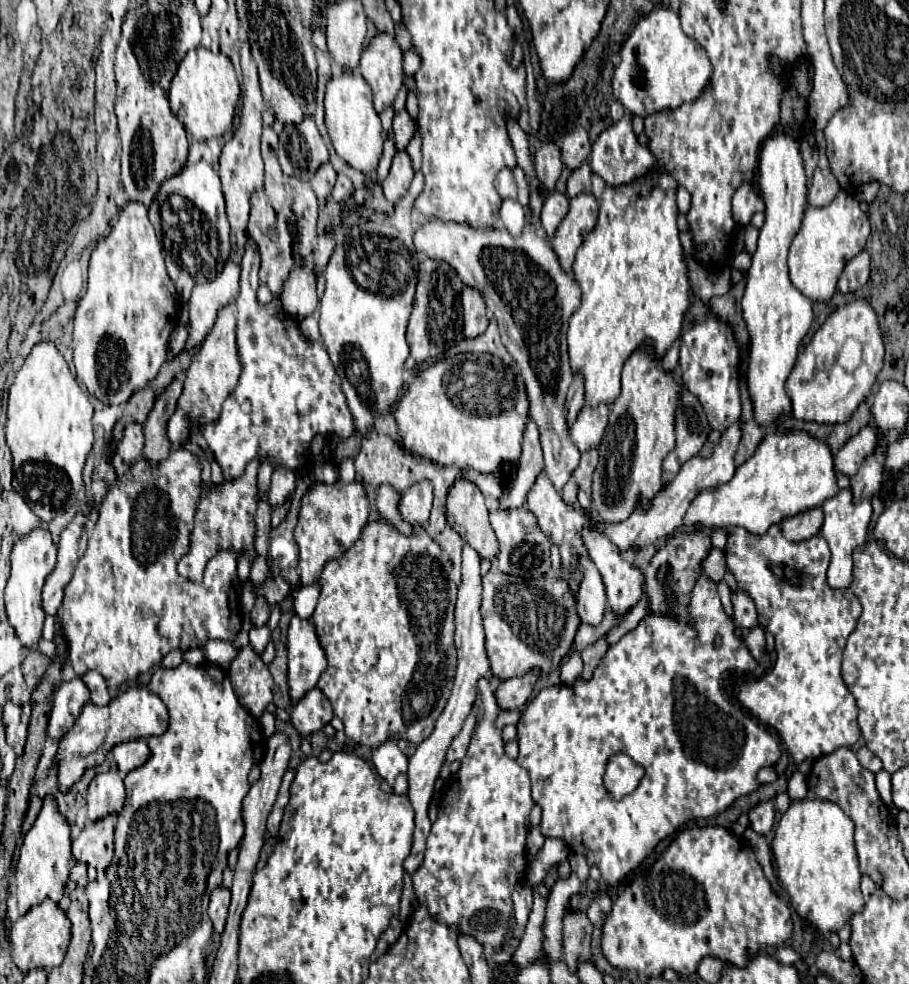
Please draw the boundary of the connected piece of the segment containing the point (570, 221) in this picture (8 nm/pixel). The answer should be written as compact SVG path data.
M579 194L571 198L571 208L559 224L555 236L551 238L551 248L553 252L557 252L559 264L561 268L565 268L567 274L571 272L575 252L581 246L585 234L595 228L597 208L599 206L593 194Z

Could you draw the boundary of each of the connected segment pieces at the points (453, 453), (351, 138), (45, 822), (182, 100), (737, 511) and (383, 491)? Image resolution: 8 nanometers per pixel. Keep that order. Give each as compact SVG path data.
M459 354L421 370L397 402L393 416L401 436L401 448L407 454L441 466L469 466L489 474L499 472L505 464L515 466L519 462L523 428L529 416L529 400L521 378L501 358L493 354Z
M343 72L341 76L331 78L325 94L325 124L331 136L335 152L355 170L371 174L377 170L377 164L383 154L383 126L379 114L373 108L373 94L365 78L355 72Z
M47 796L45 804L33 824L33 828L27 832L19 862L15 868L15 896L17 896L17 906L21 914L27 914L31 906L41 904L45 898L51 898L55 902L61 900L65 884L69 880L69 870L71 870L71 828L65 822L65 818L57 812L57 802L55 798Z
M199 46L181 60L177 74L171 82L169 102L177 118L183 122L189 138L193 140L219 138L233 126L233 116L239 104L240 92L237 74L229 56Z
M803 430L767 432L757 452L737 466L735 476L717 486L699 492L685 514L685 526L703 524L707 528L735 528L743 526L751 534L765 534L769 526L779 524L785 516L821 506L827 498L839 492L833 452L827 442L817 440Z
M381 484L377 488L375 506L377 506L381 518L385 518L387 522L391 522L399 532L411 534L413 532L413 526L409 522L405 522L401 518L401 514L399 514L399 498L401 498L401 494L391 484Z

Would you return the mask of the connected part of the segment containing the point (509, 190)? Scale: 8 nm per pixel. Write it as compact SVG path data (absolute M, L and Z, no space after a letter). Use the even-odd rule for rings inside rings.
M503 168L495 178L495 190L501 198L517 198L517 184L511 168Z

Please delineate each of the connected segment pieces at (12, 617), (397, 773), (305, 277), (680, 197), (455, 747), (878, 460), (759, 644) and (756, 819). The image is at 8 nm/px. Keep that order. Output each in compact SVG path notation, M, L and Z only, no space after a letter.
M43 526L35 528L29 536L17 540L11 554L11 576L5 588L5 612L21 644L33 650L37 650L37 644L43 632L43 620L45 620L45 610L41 608L41 588L49 572L53 572L55 554L57 554L57 548L51 540L51 534Z
M387 740L377 750L373 750L373 764L377 774L387 780L395 794L407 794L407 756L397 748L395 740Z
M303 264L301 268L295 268L285 282L283 294L281 294L283 310L289 318L301 322L309 314L317 310L317 280L313 276L313 268Z
M683 186L677 188L677 206L679 206L681 214L687 214L689 208L691 208L691 196L689 196L689 192Z
M477 708L471 710L471 714L469 714L469 718L465 720L461 732L453 738L453 742L451 742L449 750L447 750L447 756L445 756L445 760L447 760L449 764L455 762L455 760L459 760L459 758L463 758L463 756L467 754L469 738L471 738L471 732L473 732L473 728L475 728L475 716L477 716Z
M883 436L877 442L875 454L865 460L865 464L859 468L859 472L851 478L851 492L853 492L853 504L857 504L863 498L871 498L881 482L883 482L883 462L885 462L885 452L887 452L889 438Z
M755 626L751 630L745 632L745 644L749 648L749 652L759 660L765 654L765 630L761 626Z
M771 800L761 802L749 810L751 828L759 834L769 834L769 830L773 828L773 820L775 820L775 804Z

